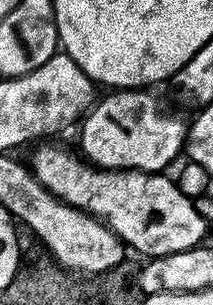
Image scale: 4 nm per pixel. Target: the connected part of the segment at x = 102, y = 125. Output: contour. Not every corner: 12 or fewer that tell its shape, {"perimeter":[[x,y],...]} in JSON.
{"perimeter":[[144,87],[101,96],[79,152],[101,169],[159,173],[189,126]]}

